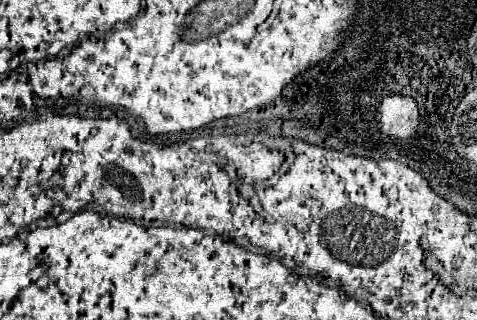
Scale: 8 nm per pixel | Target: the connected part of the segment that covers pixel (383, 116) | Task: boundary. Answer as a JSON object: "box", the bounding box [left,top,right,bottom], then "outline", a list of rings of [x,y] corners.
{"box":[374,94,420,140],"outline":[[[392,94],[382,98],[378,108],[374,110],[374,120],[378,124],[380,134],[394,136],[400,140],[408,140],[420,130],[420,114],[418,106],[410,96]]]}

